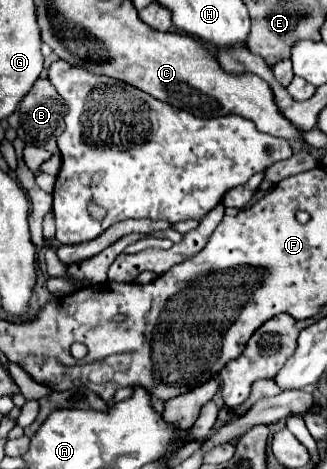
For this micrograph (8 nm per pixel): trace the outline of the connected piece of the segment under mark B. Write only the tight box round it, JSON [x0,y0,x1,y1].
[17,77,65,153]

